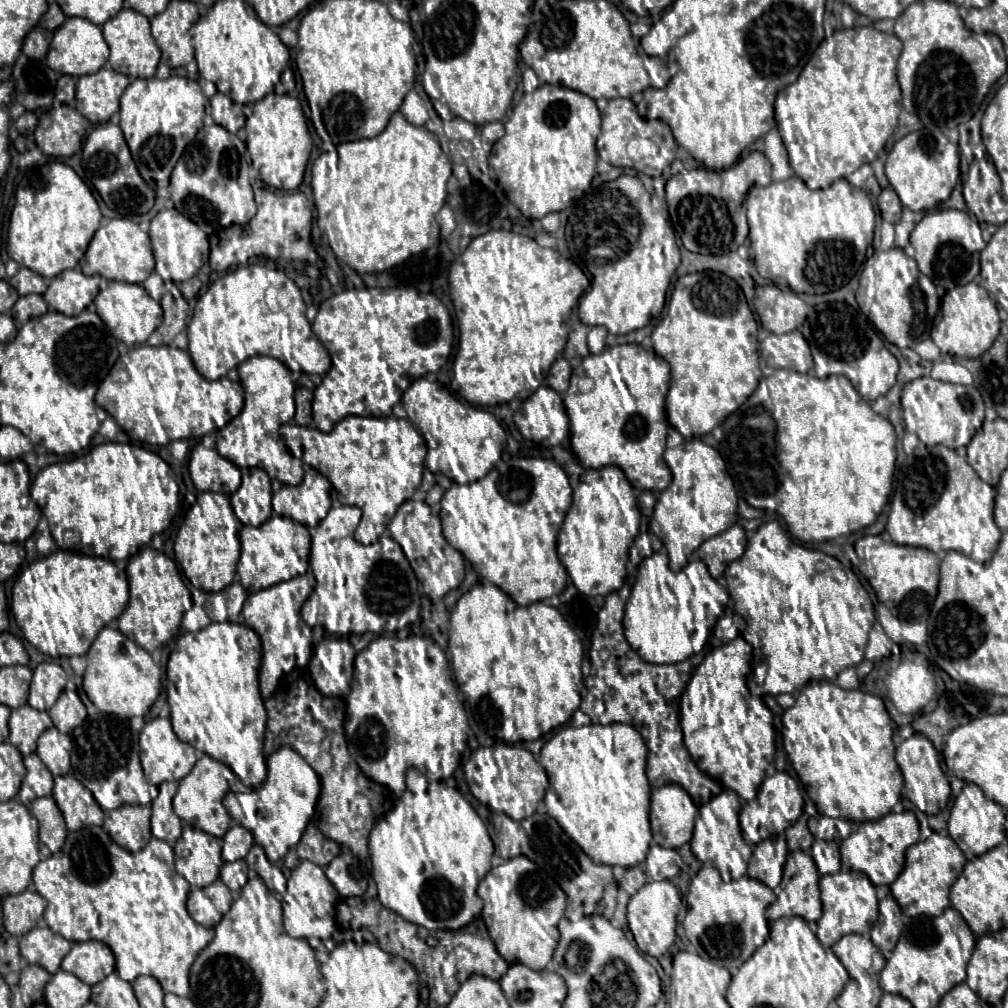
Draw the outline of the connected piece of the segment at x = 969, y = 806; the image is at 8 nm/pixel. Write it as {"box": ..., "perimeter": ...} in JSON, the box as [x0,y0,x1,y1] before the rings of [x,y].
{"box":[948,784,1006,856],"perimeter":[[[964,784],[964,788],[958,794],[958,798],[954,800],[954,806],[950,812],[948,832],[950,832],[952,840],[966,852],[966,856],[968,856],[968,852],[974,856],[980,856],[1006,840],[1004,822],[1006,822],[1004,808],[1000,804],[988,800],[976,784]]]}

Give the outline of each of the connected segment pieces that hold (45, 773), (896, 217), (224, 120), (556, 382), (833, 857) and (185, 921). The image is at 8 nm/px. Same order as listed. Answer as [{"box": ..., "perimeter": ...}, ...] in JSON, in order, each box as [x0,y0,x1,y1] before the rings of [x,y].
[{"box":[18,754,52,806],"perimeter":[[[36,754],[26,756],[24,758],[24,766],[26,766],[26,776],[22,780],[22,788],[18,792],[18,800],[24,806],[30,806],[32,800],[52,794],[52,774]]]},{"box":[878,188,902,224],"perimeter":[[[892,188],[882,190],[882,194],[878,196],[878,208],[880,208],[880,214],[882,214],[882,218],[886,222],[892,222],[892,224],[898,224],[900,222],[902,202],[900,202],[898,194]]]},{"box":[210,94,244,134],"perimeter":[[[216,94],[212,100],[210,100],[210,108],[212,108],[212,118],[214,118],[214,122],[216,124],[220,124],[220,126],[224,126],[228,132],[232,132],[232,134],[236,134],[242,126],[244,126],[244,114],[240,112],[240,110],[236,110],[236,106],[234,106],[234,102],[228,98],[228,96],[224,96],[224,94]]]},{"box":[546,356,572,392],"perimeter":[[[558,356],[556,362],[552,364],[550,372],[548,372],[548,378],[546,378],[546,384],[550,388],[554,388],[556,392],[566,392],[568,390],[568,384],[570,384],[570,374],[572,374],[572,366],[570,362],[564,358],[564,356]]]},{"box":[812,840,840,876],"perimeter":[[[816,840],[812,846],[812,858],[818,866],[818,872],[822,876],[838,872],[840,870],[840,852],[838,852],[838,842],[826,842],[826,840]]]},{"box":[34,826,214,996],"perimeter":[[[100,826],[82,828],[68,834],[66,844],[58,854],[52,854],[50,858],[38,862],[38,866],[34,868],[34,886],[36,892],[48,902],[44,920],[48,928],[52,928],[52,932],[64,936],[70,942],[100,940],[108,944],[116,956],[116,972],[126,982],[148,974],[160,982],[164,992],[178,996],[190,994],[192,962],[208,946],[214,930],[206,930],[190,918],[186,910],[190,884],[174,870],[174,850],[170,844],[152,838],[140,852],[134,854],[110,842],[110,836]]]}]

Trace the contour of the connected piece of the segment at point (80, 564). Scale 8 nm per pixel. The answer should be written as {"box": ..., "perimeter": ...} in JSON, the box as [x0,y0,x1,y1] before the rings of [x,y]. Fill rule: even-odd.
{"box":[12,550,128,656],"perimeter":[[[56,550],[24,570],[12,588],[12,614],[22,636],[46,656],[84,656],[98,632],[128,604],[128,578],[112,560]]]}

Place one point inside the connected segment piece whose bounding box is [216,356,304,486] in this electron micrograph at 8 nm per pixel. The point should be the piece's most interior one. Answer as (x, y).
(251, 440)

